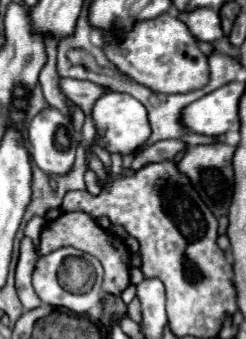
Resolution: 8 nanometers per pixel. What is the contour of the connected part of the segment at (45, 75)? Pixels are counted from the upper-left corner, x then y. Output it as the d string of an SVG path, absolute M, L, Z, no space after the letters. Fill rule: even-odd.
M48 37L46 41L46 55L48 55L48 61L40 71L40 85L42 85L44 97L50 107L58 109L60 113L64 113L64 117L72 121L72 115L66 105L66 97L64 93L60 93L60 75L56 73L56 39L52 37Z

